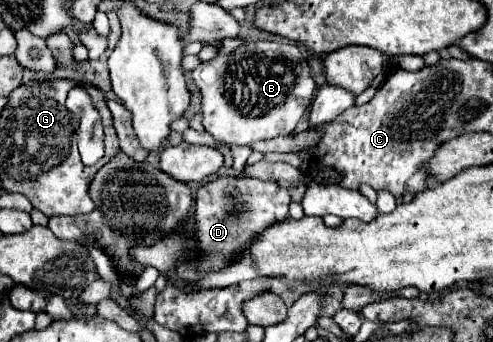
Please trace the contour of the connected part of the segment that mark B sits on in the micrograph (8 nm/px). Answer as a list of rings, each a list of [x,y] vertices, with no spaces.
[[[260,41],[238,47],[226,57],[214,57],[192,73],[194,85],[202,93],[202,125],[206,133],[210,133],[216,141],[226,145],[248,145],[252,141],[274,139],[280,135],[290,135],[306,109],[310,107],[312,93],[316,89],[314,79],[310,77],[310,67],[304,51],[294,43],[276,43],[276,41]]]

